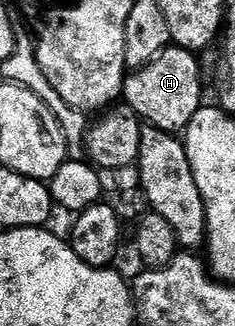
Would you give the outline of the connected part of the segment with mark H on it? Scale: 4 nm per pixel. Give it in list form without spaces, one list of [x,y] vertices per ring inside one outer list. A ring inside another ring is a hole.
[[[171,44],[153,61],[125,76],[122,101],[133,109],[144,125],[153,125],[167,133],[183,134],[190,119],[202,108],[204,85],[200,82],[200,57],[195,52]]]

